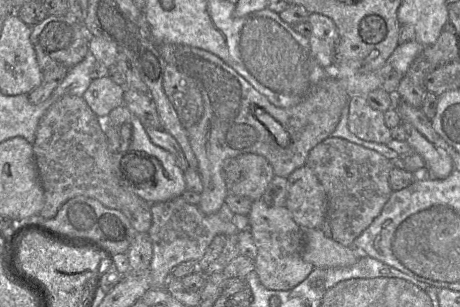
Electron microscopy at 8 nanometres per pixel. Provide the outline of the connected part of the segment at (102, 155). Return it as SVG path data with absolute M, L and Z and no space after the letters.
M66 95L57 100L41 118L32 145L44 193L40 217L54 217L67 200L76 196L91 197L106 207L118 210L126 204L141 202L139 196L118 182L112 170L112 153L100 118L83 97Z

